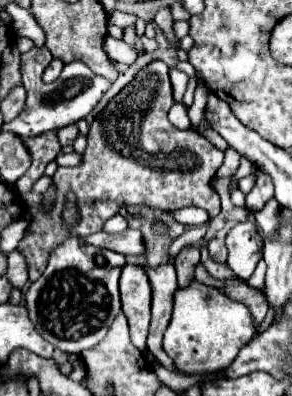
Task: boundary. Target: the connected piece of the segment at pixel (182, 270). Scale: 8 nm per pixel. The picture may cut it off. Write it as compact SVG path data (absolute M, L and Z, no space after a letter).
M193 246L183 248L181 254L177 254L175 258L175 270L177 270L177 278L179 278L179 288L185 288L193 282L195 278L195 266L199 264L199 252Z

